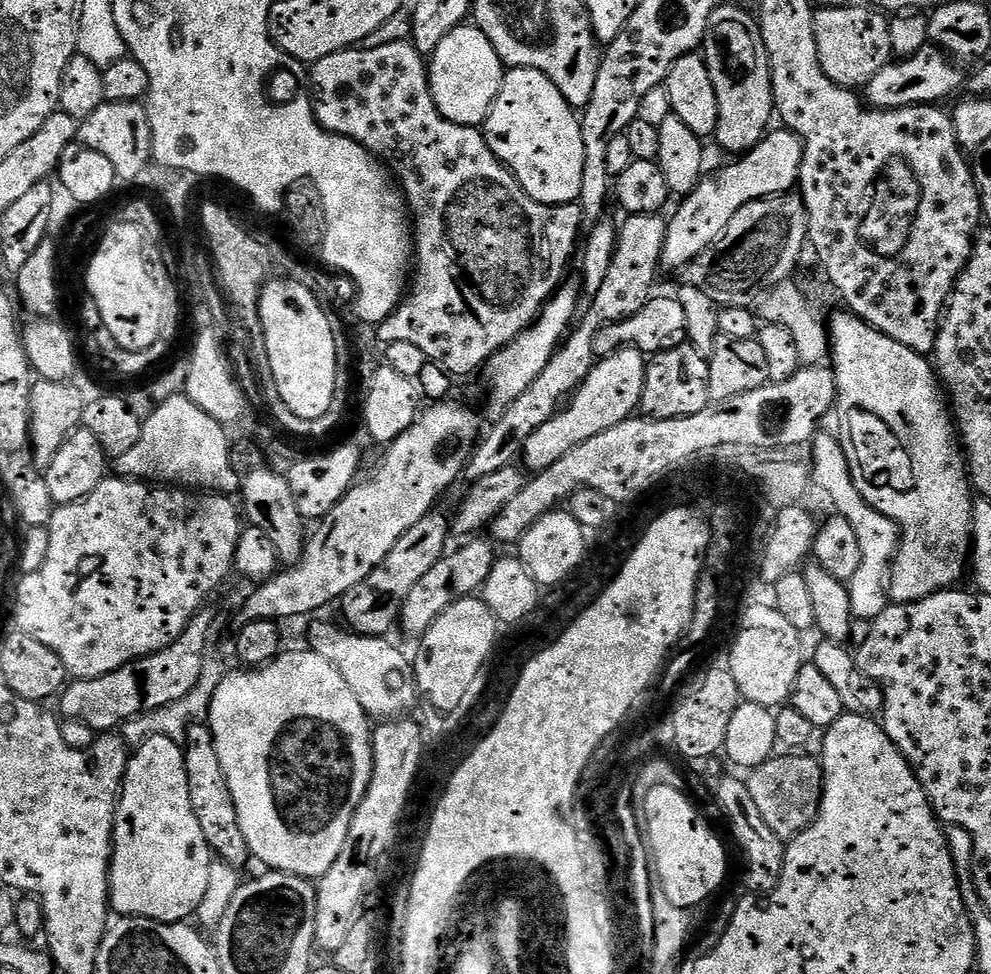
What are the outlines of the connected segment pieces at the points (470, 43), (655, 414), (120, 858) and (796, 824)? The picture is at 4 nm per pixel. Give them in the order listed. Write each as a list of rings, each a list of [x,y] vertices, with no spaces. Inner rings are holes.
[[[475,26],[455,28],[446,34],[446,38],[442,38],[442,42],[438,42],[438,50],[434,50],[427,66],[428,85],[441,114],[455,124],[483,125],[506,71],[490,38],[486,38],[486,34],[482,34],[482,30]]]
[[[683,342],[676,347],[668,346],[657,352],[647,361],[646,382],[642,390],[640,408],[645,417],[653,420],[680,419],[688,415],[698,414],[710,404],[710,370],[708,356],[700,352],[692,344]]]
[[[165,736],[144,740],[142,746],[131,753],[120,800],[116,803],[116,824],[112,827],[112,865],[108,871],[111,911],[120,918],[141,916],[163,924],[187,921],[187,916],[195,913],[206,894],[213,859],[212,847],[202,834],[202,826],[198,826],[198,818],[194,818],[194,806],[190,806],[183,747]]]
[[[776,754],[762,766],[751,769],[746,783],[750,798],[758,802],[758,811],[770,830],[782,841],[793,840],[814,822],[824,793],[824,765],[808,754]]]

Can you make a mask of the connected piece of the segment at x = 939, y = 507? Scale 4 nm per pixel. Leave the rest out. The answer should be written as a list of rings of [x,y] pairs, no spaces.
[[[847,310],[831,313],[827,321],[828,335],[830,337],[830,367],[832,373],[836,376],[836,403],[834,405],[835,415],[840,415],[840,432],[838,439],[840,445],[844,448],[844,453],[848,459],[848,469],[852,475],[852,481],[856,484],[858,494],[865,500],[870,507],[878,510],[886,518],[895,522],[900,530],[900,547],[896,549],[896,556],[892,560],[892,570],[888,577],[888,594],[891,603],[909,604],[918,602],[935,592],[943,592],[951,589],[960,579],[966,576],[966,557],[970,552],[970,541],[972,539],[972,509],[974,507],[974,489],[971,479],[968,475],[968,466],[964,449],[960,442],[958,429],[954,423],[954,417],[946,403],[945,393],[942,391],[942,385],[934,371],[933,365],[928,364],[923,355],[882,334],[877,328],[872,328],[865,320],[859,320],[857,316],[852,315]]]

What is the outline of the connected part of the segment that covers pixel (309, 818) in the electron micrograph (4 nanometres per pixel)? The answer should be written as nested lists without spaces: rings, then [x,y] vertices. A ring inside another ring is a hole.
[[[284,650],[260,668],[221,675],[206,723],[214,734],[214,750],[218,750],[249,853],[257,856],[265,869],[316,882],[342,854],[350,822],[370,786],[374,728],[346,686],[346,678],[326,658],[303,651]]]

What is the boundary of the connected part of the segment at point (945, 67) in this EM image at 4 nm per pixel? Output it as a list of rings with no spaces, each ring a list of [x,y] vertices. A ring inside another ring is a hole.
[[[929,42],[918,50],[918,54],[912,54],[905,60],[896,58],[878,74],[874,74],[872,81],[866,85],[866,100],[873,108],[885,108],[886,110],[898,110],[899,108],[909,108],[915,104],[939,105],[940,100],[955,94],[965,83],[965,73],[960,73],[961,69],[949,57],[945,56],[944,51],[937,48],[935,44]]]

